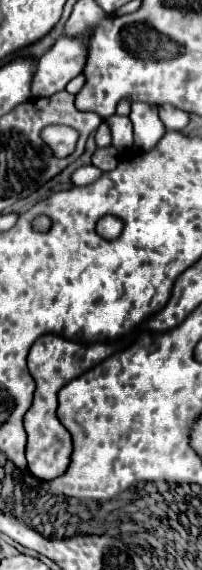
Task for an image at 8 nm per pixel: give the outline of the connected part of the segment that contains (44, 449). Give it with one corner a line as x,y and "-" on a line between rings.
45,334
31,346
27,366
29,366
33,380
37,382
37,390
35,390
31,408
27,410
27,414
23,418
23,426
27,432
27,466
35,478
53,480
53,478
61,476
69,466
71,436
55,414
57,392
67,384
67,380
77,378
79,374
87,372
91,366
105,360
109,356
109,352
117,352
117,350
119,350
119,346
113,342
111,344
77,344
77,342
65,340
55,334

